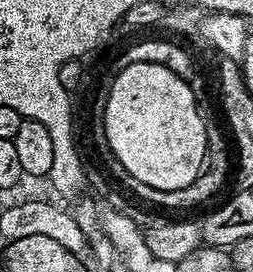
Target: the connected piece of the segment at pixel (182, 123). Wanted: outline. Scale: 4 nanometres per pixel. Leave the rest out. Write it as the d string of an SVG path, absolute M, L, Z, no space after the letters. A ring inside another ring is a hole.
M130 64L126 69L111 79L112 88L107 91L108 102L105 104L104 124L105 134L108 137L109 148L113 152L125 171L132 178L142 180L142 184L149 190L184 190L187 186L193 185L197 181L198 176L201 177L202 171L205 169L206 155L208 153L208 141L206 140L206 128L204 127L205 115L200 114L200 110L196 107L197 91L193 87L186 85L181 78L174 72L170 72L170 68L166 68L162 64Z

